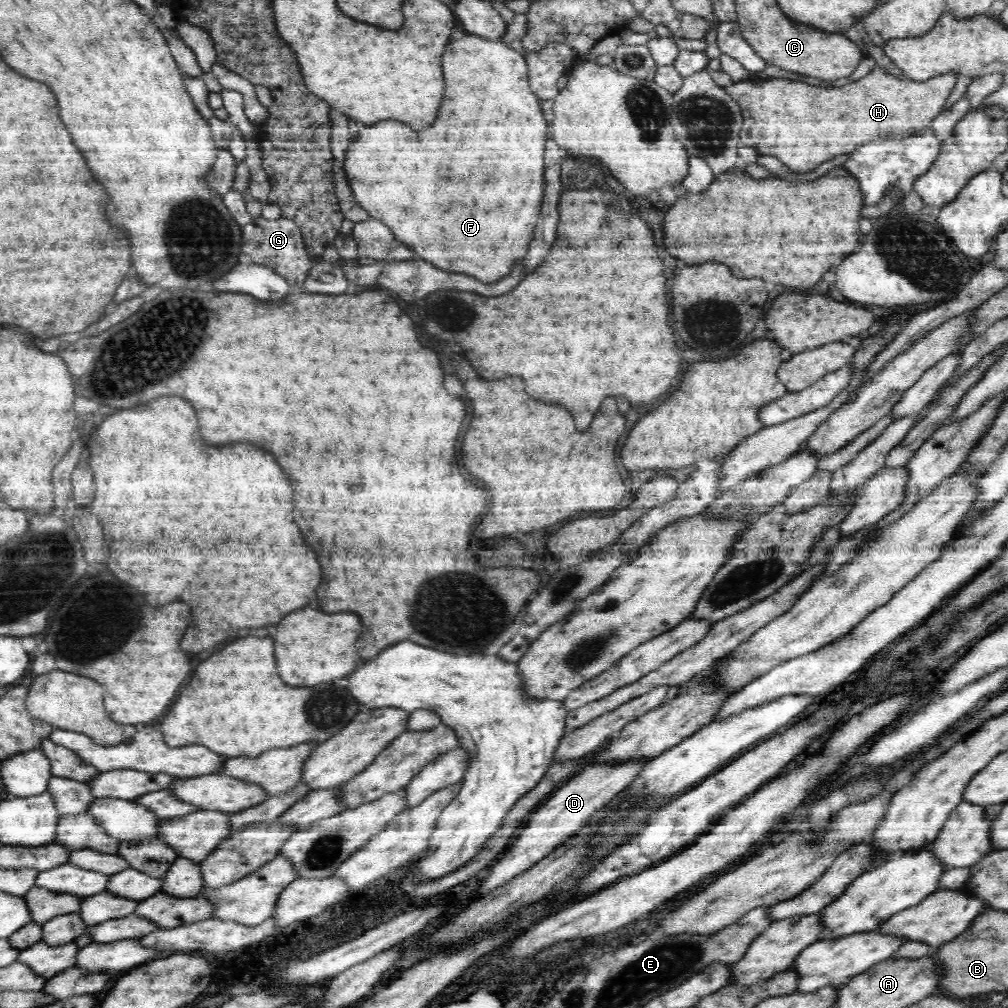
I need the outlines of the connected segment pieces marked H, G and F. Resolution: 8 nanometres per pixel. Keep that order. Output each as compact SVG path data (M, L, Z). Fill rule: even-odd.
M875 66L867 75L861 79L850 82L843 87L826 87L821 85L804 84L802 80L790 80L788 78L772 78L772 80L756 80L756 82L746 81L734 81L732 85L726 86L725 91L739 104L741 109L741 116L743 120L741 122L740 142L746 146L751 146L762 159L768 158L768 156L776 156L782 164L785 164L792 170L792 172L810 172L814 168L818 168L818 164L834 158L836 154L851 154L862 144L868 142L868 140L874 140L874 138L908 138L912 136L914 132L920 132L922 128L928 127L932 120L940 114L943 110L943 106L948 104L948 95L955 87L955 82L958 80L956 72L944 72L940 76L930 77L930 80L912 80L909 77L892 76L890 73L885 72L884 68Z
M259 215L242 226L241 231L241 251L246 256L250 256L252 263L274 270L276 274L286 278L294 292L302 292L306 277L308 277L314 263L308 258L306 245L298 225L290 219L280 217L276 220L266 220L262 218L262 215Z
M468 33L458 40L451 39L450 44L446 46L442 66L444 66L444 80L446 80L446 94L444 94L446 102L442 104L436 122L428 130L410 130L408 126L396 120L386 120L386 122L366 126L356 136L356 140L347 146L344 170L356 202L366 209L371 218L388 226L397 242L410 246L416 252L416 256L424 258L426 262L434 264L440 270L468 274L478 278L480 282L496 282L498 278L508 276L510 268L526 256L528 244L534 238L534 226L538 222L542 196L544 196L544 146L546 146L548 126L540 108L540 99L536 97L529 85L527 62L518 51L504 44L502 40L486 40L485 37L476 36L474 33Z

